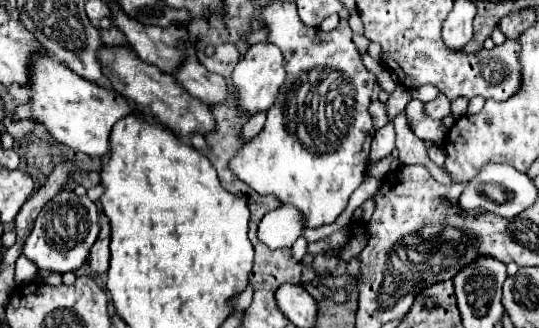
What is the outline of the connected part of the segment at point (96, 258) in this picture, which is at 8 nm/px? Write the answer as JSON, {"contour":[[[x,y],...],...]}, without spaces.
{"contour":[[[101,214],[101,232],[99,232],[99,238],[97,242],[93,244],[91,248],[91,254],[89,254],[89,266],[93,272],[107,272],[109,268],[109,236],[111,236],[111,228],[109,228],[109,220],[105,214]]]}

